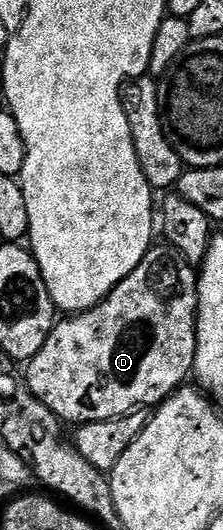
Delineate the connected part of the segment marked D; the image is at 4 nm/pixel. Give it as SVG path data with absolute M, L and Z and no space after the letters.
M153 245L149 247L146 257L134 269L134 273L127 275L124 280L107 295L107 297L89 311L82 311L73 314L71 317L64 317L52 328L50 337L46 337L46 345L38 349L38 353L27 364L28 383L26 379L27 390L32 392L34 398L37 398L42 405L46 405L68 425L79 425L82 423L97 423L107 419L121 419L123 415L129 415L131 411L140 408L155 408L164 402L169 395L179 391L187 375L193 374L196 365L196 310L198 309L198 289L196 281L198 271L193 264L186 261L186 257L178 254L173 247L167 245Z

